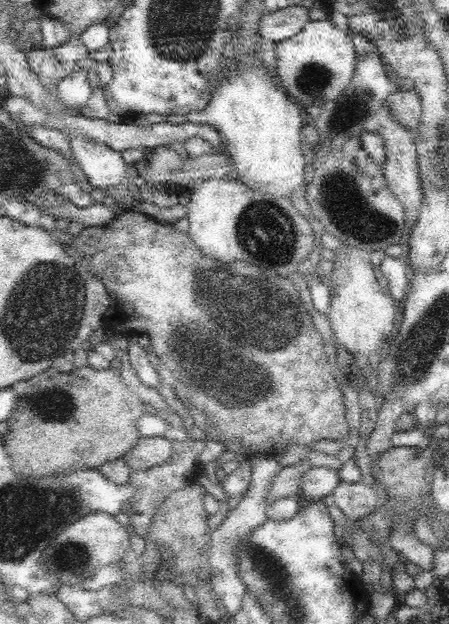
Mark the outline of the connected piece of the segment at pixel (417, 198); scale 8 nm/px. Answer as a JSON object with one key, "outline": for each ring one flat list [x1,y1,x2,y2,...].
{"outline":[[384,104,379,110,376,110,362,125,362,131,370,131,382,136,384,140,384,148,386,148,386,159,382,169,384,172,384,180,386,185,394,192,394,195,400,200,405,210,405,229,406,235,409,235,412,225,418,219,420,207,423,199,423,189,419,180,419,167,416,144,414,143,414,134,412,130,404,127,398,120,392,118,388,104]]}

